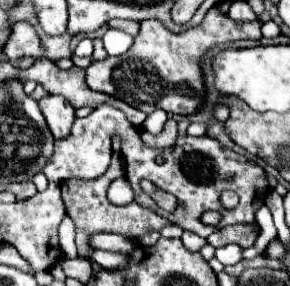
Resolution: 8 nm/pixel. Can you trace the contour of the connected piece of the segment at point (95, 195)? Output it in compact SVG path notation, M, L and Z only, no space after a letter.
M113 152L111 156L111 166L109 170L95 178L95 180L65 180L61 184L61 194L63 194L63 204L67 214L73 218L75 228L77 228L77 236L75 236L75 244L77 244L77 252L81 258L91 258L91 252L95 250L91 246L91 236L93 234L101 234L101 232L111 232L111 234L121 234L125 238L131 240L139 240L141 236L145 236L151 230L161 230L163 226L173 226L173 222L167 222L165 218L161 218L159 214L141 208L137 202L131 202L127 206L115 206L107 200L107 188L115 178L121 178L125 174L125 162L123 156L119 152Z

